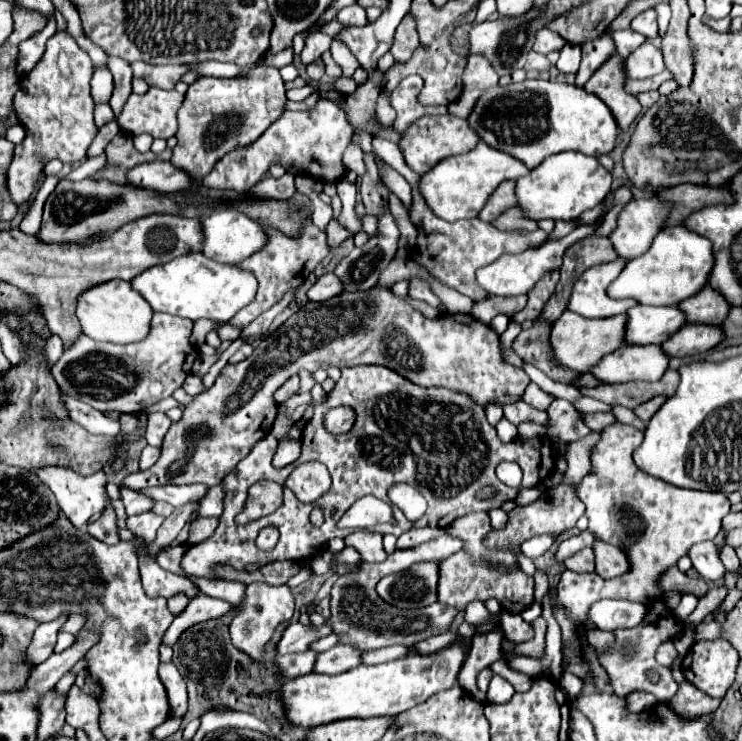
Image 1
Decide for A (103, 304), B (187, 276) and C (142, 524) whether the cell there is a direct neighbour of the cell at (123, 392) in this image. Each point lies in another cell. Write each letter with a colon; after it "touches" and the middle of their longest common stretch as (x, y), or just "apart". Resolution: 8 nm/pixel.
A: touches (121, 343)
B: touches (174, 314)
C: apart

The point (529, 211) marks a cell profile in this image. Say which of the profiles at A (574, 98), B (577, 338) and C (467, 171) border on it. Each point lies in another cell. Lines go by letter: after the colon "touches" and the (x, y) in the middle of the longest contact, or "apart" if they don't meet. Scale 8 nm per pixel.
A: touches (562, 152)
B: apart
C: touches (522, 176)

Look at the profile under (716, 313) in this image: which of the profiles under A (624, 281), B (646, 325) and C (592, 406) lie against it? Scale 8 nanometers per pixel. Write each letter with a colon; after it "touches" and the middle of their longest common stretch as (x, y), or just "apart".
A: touches (690, 296)
B: touches (682, 313)
C: apart

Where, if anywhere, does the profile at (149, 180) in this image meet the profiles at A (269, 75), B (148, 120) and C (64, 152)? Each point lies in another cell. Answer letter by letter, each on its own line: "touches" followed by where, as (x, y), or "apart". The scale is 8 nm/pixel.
A: touches (184, 171)
B: apart
C: apart

